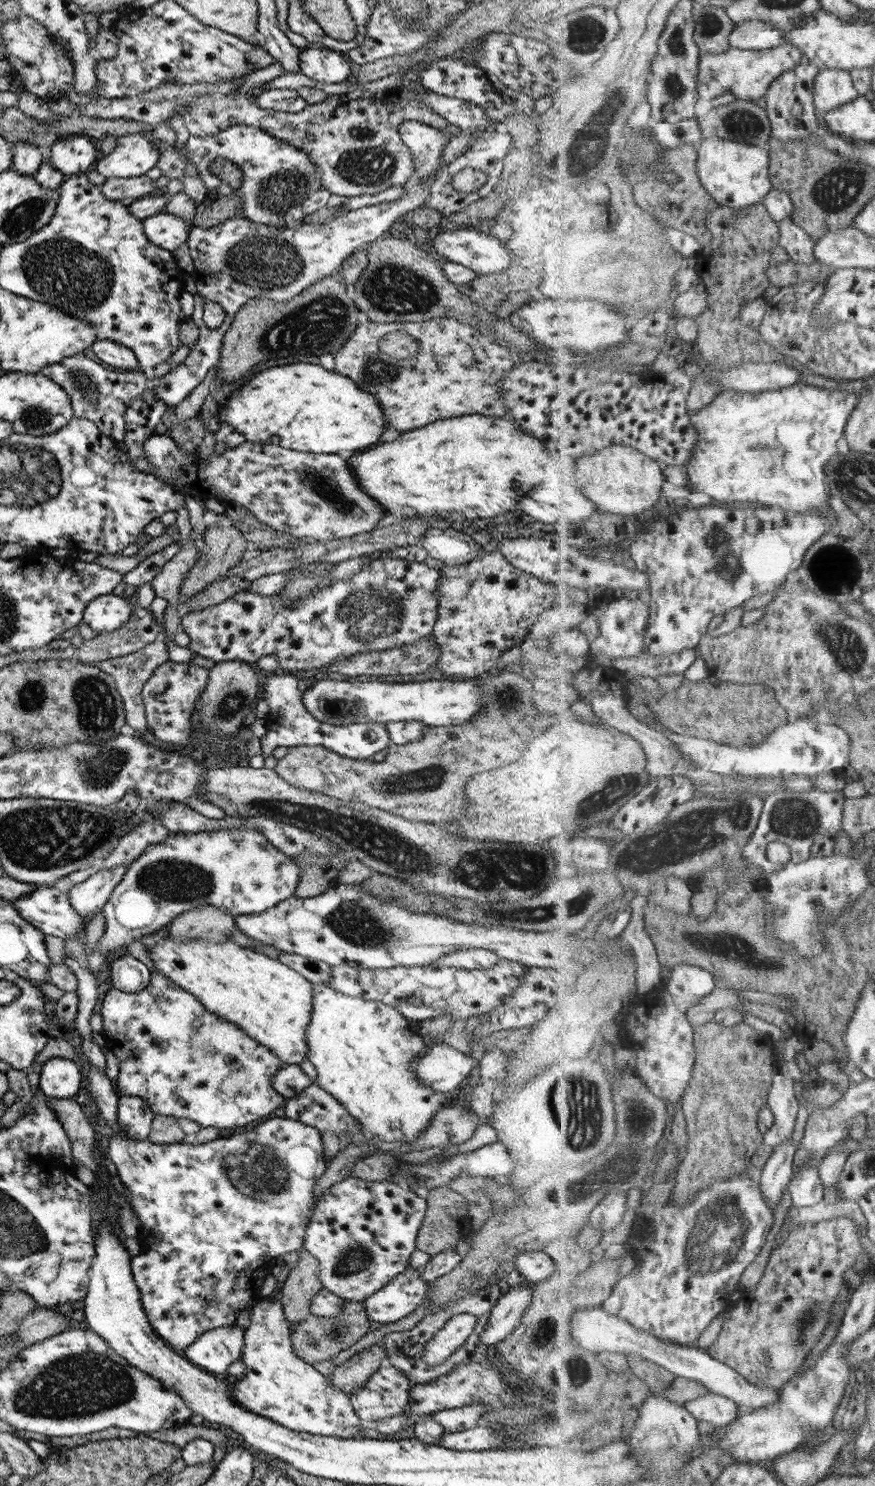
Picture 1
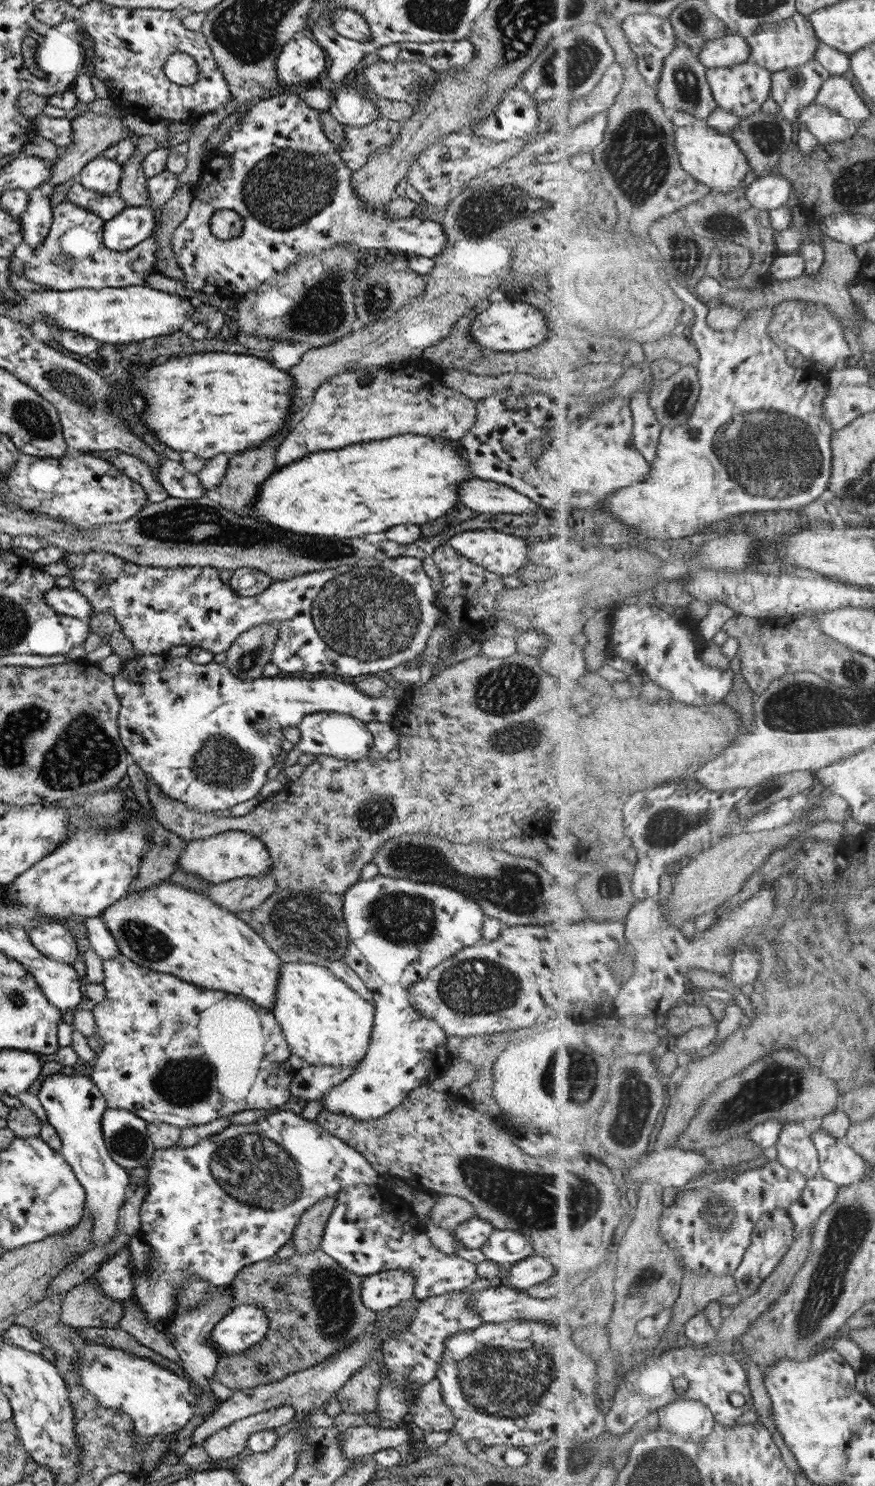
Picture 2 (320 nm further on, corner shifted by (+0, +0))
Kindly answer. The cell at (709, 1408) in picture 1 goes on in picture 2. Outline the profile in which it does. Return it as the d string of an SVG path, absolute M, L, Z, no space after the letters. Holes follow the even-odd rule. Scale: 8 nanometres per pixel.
M692 1399L677 1400L663 1406L657 1413L660 1426L695 1442L705 1441L716 1427L712 1410Z

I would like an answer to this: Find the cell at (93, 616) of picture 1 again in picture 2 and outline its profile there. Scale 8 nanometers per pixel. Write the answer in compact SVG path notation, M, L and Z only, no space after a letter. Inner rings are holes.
M64 584L45 591L42 598L53 612L61 613L63 616L72 616L84 623L87 623L91 617L92 608L88 600Z

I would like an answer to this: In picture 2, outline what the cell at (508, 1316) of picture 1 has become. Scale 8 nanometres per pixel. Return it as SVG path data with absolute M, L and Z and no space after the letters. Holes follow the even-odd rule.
M537 1252L509 1266L505 1284L517 1291L526 1292L530 1286L554 1277L552 1264Z

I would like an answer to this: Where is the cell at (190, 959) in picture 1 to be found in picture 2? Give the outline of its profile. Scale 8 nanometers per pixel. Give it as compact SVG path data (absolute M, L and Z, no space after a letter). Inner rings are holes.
M167 880L137 894L126 893L111 906L104 908L99 918L115 938L119 954L135 964L176 976L207 990L241 996L267 1012L271 1013L273 1010L280 958L245 922L241 922L227 909L207 900L203 893L197 894L193 890L185 890Z

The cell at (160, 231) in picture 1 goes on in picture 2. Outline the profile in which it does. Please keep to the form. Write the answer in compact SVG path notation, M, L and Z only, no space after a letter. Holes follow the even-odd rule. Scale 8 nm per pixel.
M126 206L103 223L103 244L115 252L134 248L141 241L149 240L156 221L150 208Z

